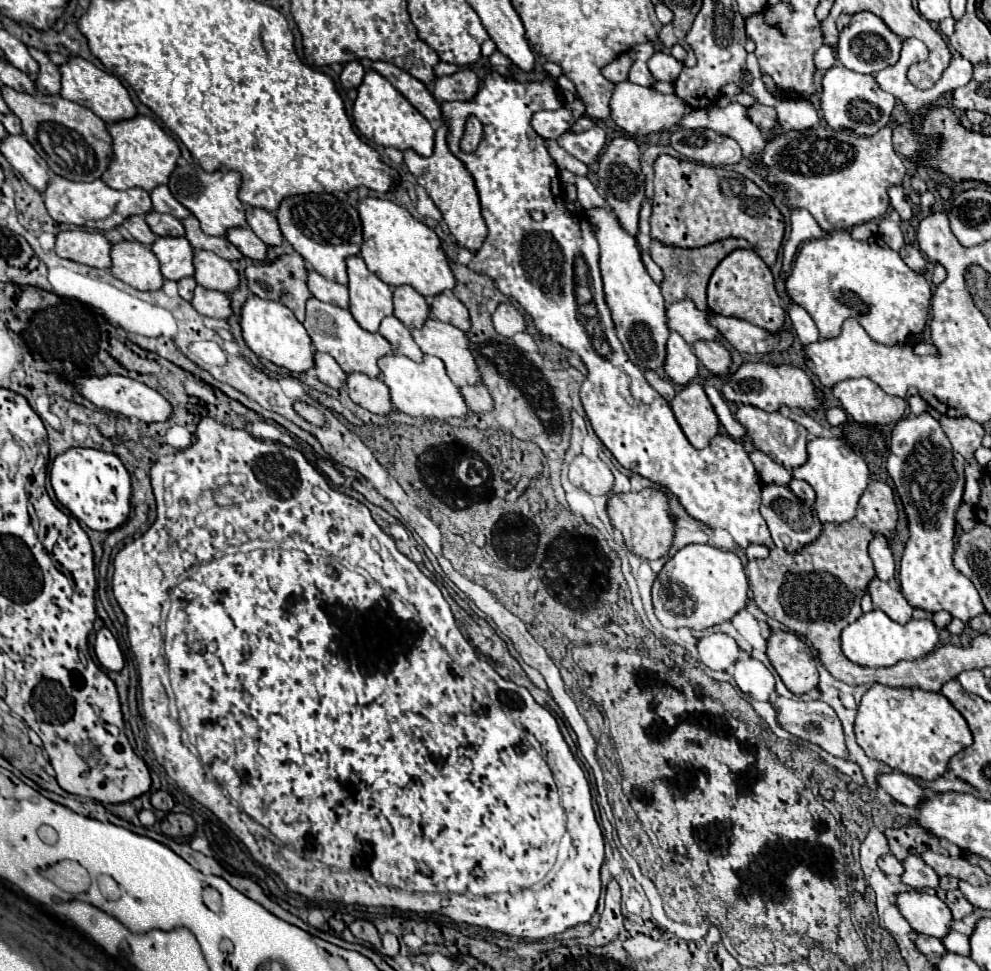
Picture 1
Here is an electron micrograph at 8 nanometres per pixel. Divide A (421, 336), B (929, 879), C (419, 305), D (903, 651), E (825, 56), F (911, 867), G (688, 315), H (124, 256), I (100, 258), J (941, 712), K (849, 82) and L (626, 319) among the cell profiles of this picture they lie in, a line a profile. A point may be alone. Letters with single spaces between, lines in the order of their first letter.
A
B F
C
D
E
G
H
I
J
K
L

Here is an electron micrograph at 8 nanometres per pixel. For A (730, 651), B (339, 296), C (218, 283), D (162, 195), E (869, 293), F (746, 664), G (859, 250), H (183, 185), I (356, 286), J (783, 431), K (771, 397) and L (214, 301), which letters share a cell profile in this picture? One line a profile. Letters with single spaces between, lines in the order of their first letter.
A
B
C
D
E G
F
H
I
J
K
L

